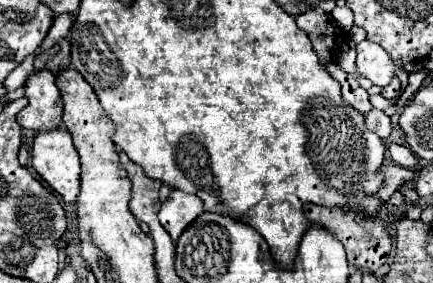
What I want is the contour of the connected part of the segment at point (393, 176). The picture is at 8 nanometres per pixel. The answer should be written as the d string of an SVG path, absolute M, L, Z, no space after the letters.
M385 163L385 183L383 183L383 189L379 191L379 197L389 199L397 189L401 189L401 185L411 181L413 177L415 177L413 169L405 169L405 167L399 167L393 163L389 163L389 165Z

